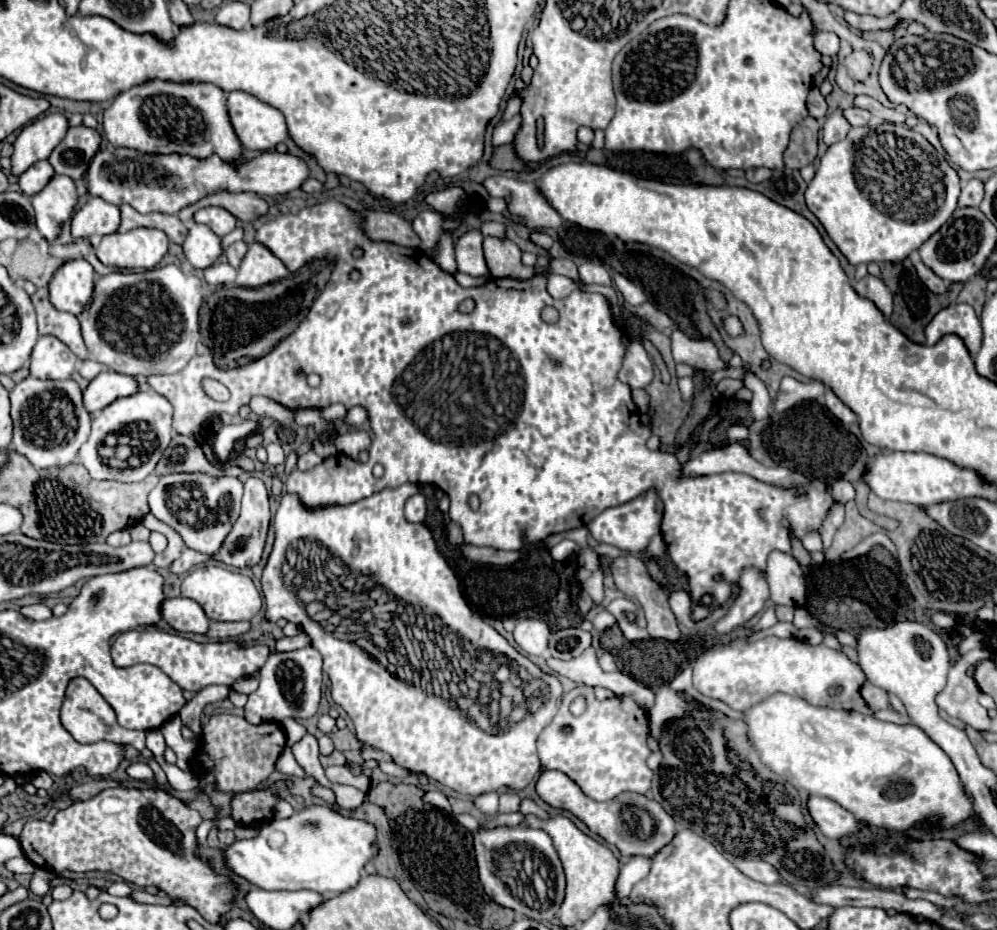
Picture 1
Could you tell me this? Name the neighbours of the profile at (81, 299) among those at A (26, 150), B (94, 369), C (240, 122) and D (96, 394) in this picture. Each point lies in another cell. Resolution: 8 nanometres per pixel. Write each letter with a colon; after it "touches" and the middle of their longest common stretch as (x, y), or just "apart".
A: apart
B: apart
C: apart
D: apart

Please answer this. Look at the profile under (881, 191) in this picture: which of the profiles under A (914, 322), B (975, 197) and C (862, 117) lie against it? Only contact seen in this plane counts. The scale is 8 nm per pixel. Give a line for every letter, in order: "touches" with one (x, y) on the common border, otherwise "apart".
A: touches (893, 262)
B: touches (958, 195)
C: touches (860, 126)

